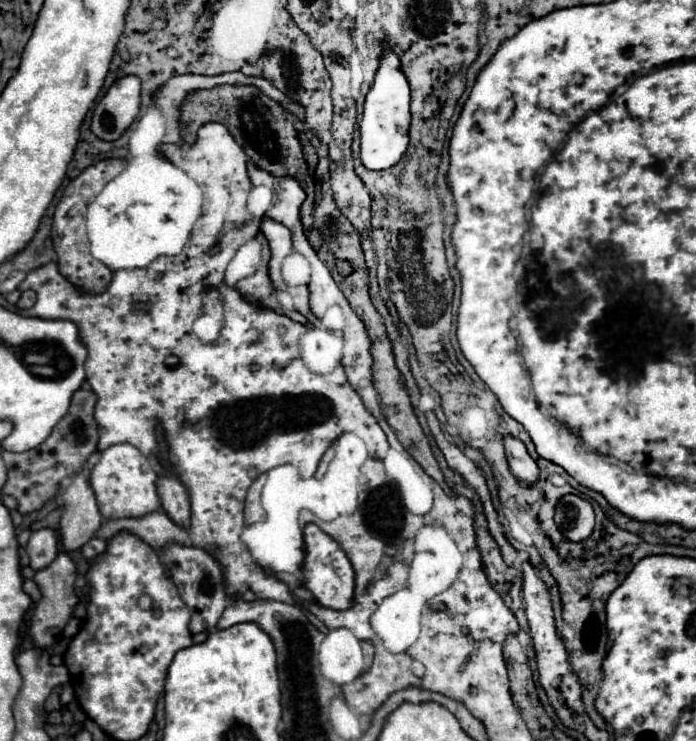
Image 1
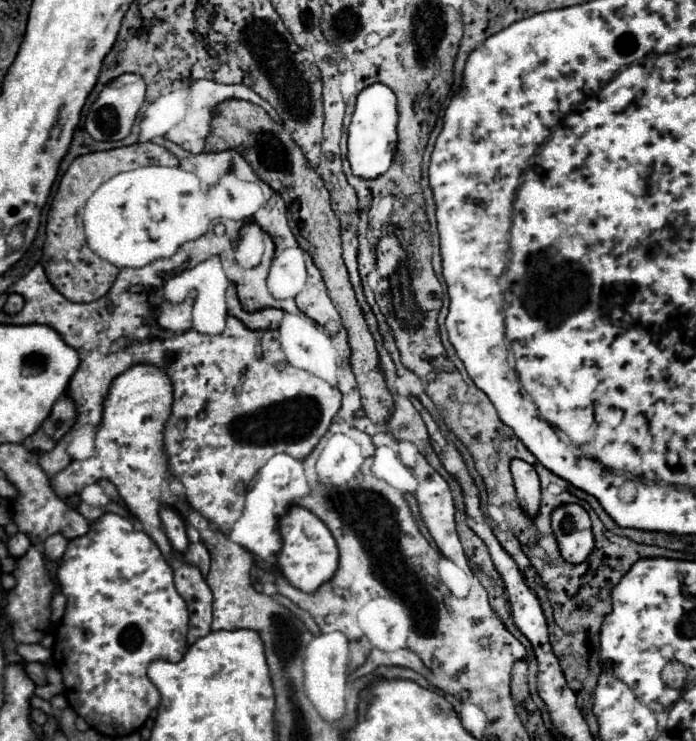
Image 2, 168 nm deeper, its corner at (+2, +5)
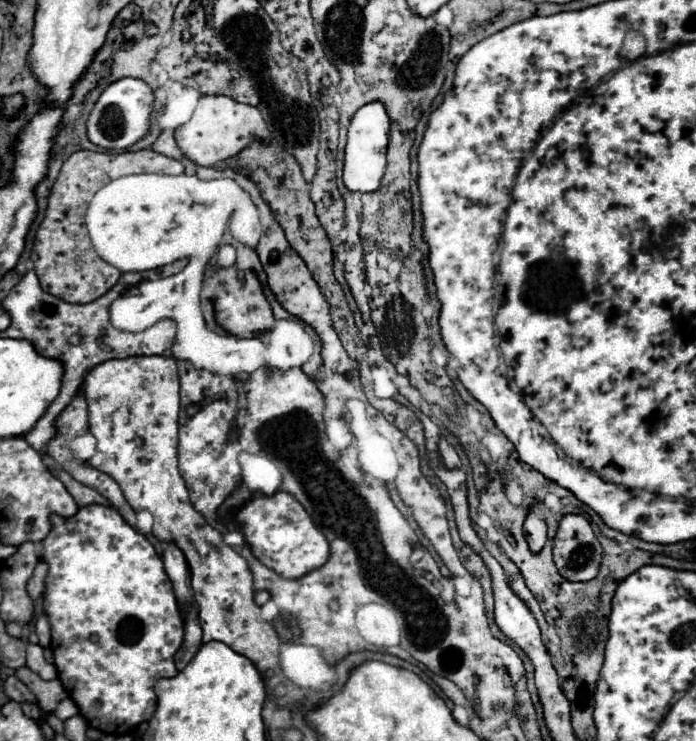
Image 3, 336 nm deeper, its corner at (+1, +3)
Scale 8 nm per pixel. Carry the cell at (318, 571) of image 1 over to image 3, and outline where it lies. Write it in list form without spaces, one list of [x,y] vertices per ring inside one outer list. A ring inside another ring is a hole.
[[[279,491],[271,497],[251,499],[235,517],[241,523],[253,555],[285,579],[301,579],[303,575],[323,567],[329,559],[329,541],[315,527],[303,505],[291,495]]]

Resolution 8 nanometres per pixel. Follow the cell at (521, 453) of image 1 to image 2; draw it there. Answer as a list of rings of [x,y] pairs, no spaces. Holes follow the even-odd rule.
[[[514,459],[512,461],[512,477],[516,483],[516,493],[518,493],[522,511],[530,519],[534,519],[540,509],[540,479],[538,479],[534,467],[528,465],[526,461]]]

